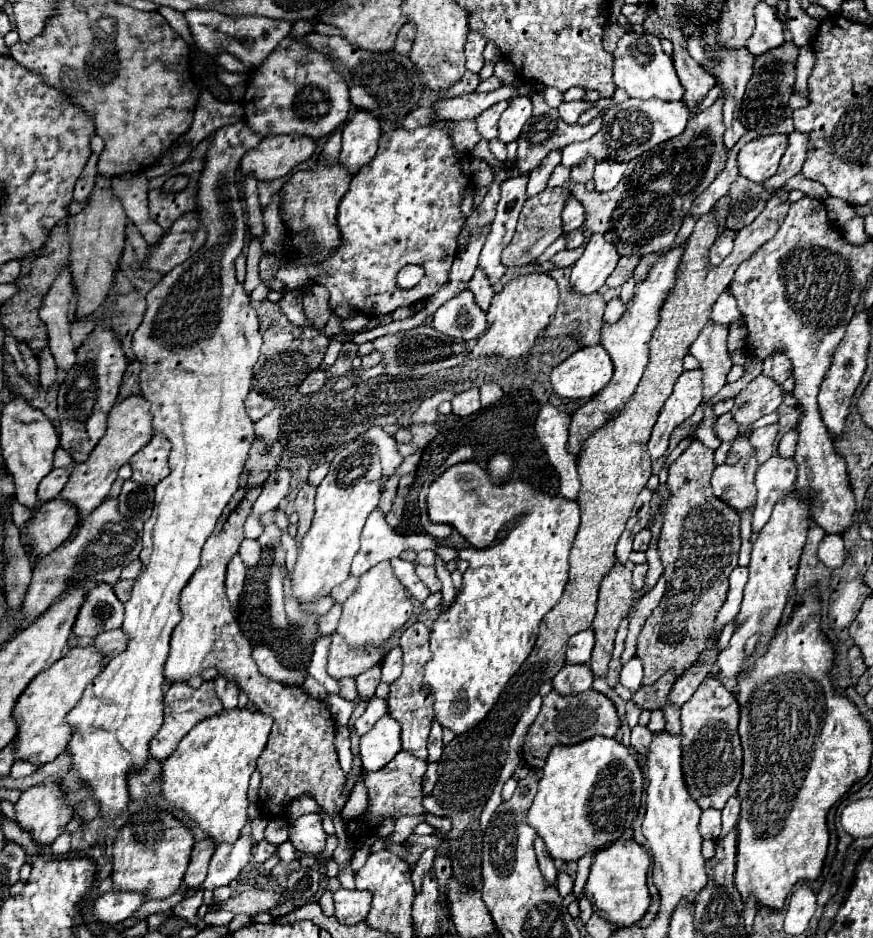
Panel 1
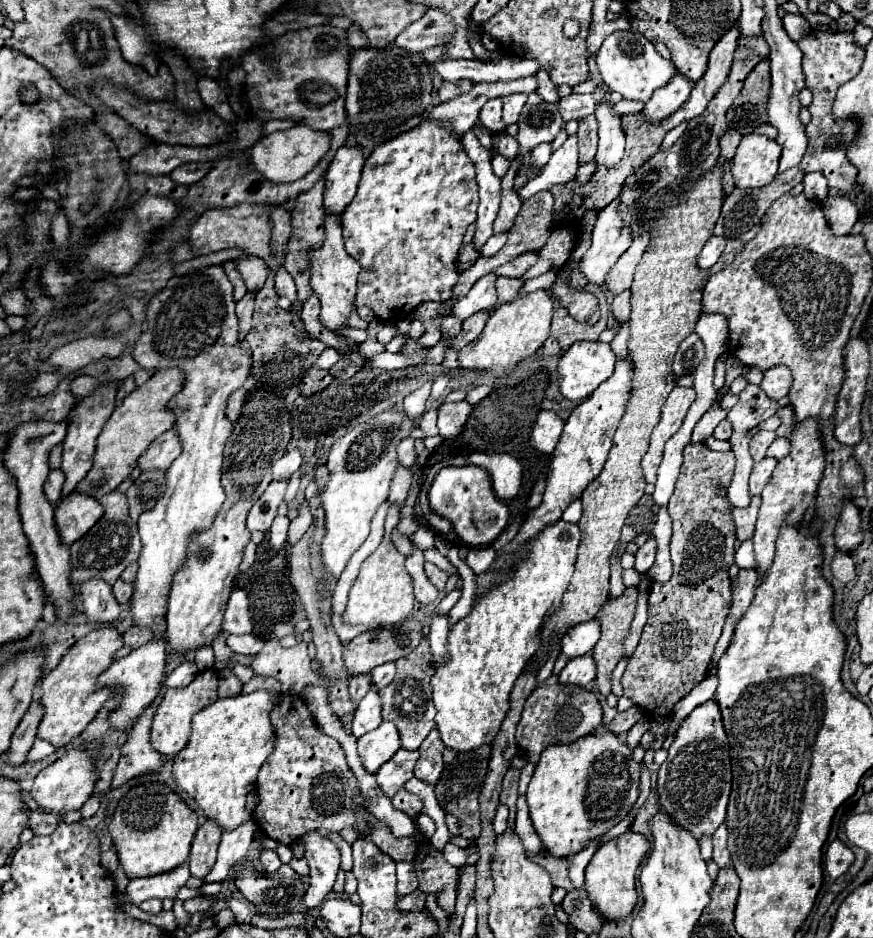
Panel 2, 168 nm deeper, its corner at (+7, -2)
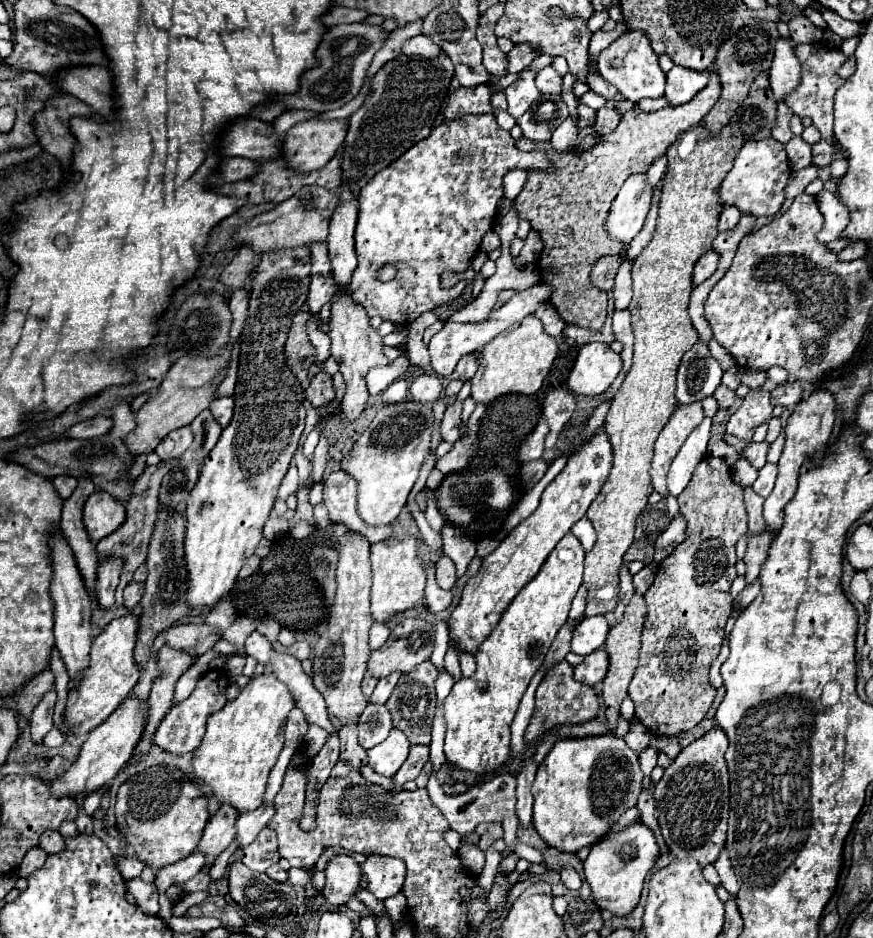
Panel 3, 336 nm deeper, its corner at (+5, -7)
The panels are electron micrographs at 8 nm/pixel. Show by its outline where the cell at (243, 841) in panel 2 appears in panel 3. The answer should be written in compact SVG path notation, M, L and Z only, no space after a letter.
M268 803L268 805L258 807L256 811L252 811L248 815L238 817L238 821L236 821L236 841L240 843L240 849L248 847L258 837L258 833L266 827L266 823L272 815L274 815L274 807L272 807L272 803Z

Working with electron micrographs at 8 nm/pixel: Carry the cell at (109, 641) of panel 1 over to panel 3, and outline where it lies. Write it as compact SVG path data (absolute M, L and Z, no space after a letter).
M186 623L186 625L172 625L162 631L166 637L166 645L186 651L190 655L204 655L212 645L220 639L216 629L206 623Z

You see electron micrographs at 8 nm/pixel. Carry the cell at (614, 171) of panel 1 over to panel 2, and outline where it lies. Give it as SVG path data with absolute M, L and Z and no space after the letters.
M606 92L596 106L594 112L598 120L598 152L596 152L596 164L598 166L612 166L618 162L618 158L624 156L624 132L620 128L620 116L614 112L614 104L610 100L610 94Z

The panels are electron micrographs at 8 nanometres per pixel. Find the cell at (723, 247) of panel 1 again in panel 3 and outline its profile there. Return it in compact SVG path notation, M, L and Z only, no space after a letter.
M714 249L706 251L706 253L698 259L698 263L696 263L696 267L694 267L692 281L694 281L696 285L698 285L698 283L702 283L702 281L706 281L706 279L716 271L718 261L720 261L720 255L718 255Z

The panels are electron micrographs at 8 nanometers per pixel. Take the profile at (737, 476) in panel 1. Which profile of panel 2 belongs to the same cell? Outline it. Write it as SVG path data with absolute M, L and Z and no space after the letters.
M752 502L748 508L734 508L734 522L736 522L736 538L740 542L748 540L754 536L754 524L758 516L758 506L760 502Z

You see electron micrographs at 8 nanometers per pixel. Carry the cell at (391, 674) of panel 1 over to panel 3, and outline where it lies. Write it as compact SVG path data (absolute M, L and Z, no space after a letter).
M396 671L396 673L390 673L388 677L380 679L378 685L376 685L376 689L374 689L374 693L372 693L372 697L370 697L370 701L374 701L374 703L386 703L388 697L390 697L390 693L392 693L392 689L394 689L394 685L396 685L396 681L400 679L400 675L402 673Z

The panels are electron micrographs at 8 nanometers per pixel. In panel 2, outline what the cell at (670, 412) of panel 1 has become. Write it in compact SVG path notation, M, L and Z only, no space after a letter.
M676 386L664 408L662 408L662 416L658 426L654 428L650 436L650 444L646 456L642 458L642 468L644 468L644 477L647 483L655 484L657 479L657 470L662 462L662 452L664 452L664 444L670 436L674 436L684 420L684 414L688 412L688 406L692 404L694 398L694 390L692 388L680 388Z

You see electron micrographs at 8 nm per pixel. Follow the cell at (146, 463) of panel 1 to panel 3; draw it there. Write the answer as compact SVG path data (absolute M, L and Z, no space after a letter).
M180 427L180 429L172 431L170 435L166 435L166 437L160 441L160 445L156 447L156 455L158 455L162 461L166 461L166 459L176 459L176 457L180 457L180 455L190 447L192 439L194 439L194 437L192 437L190 427Z

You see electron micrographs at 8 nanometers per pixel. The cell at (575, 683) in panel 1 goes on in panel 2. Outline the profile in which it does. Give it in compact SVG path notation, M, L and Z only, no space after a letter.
M592 654L572 658L566 668L560 672L560 682L562 684L574 684L574 686L588 686L594 680L596 674L596 664Z

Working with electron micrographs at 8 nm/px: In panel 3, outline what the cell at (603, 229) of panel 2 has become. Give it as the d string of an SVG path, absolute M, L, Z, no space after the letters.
M636 175L630 177L618 195L612 201L612 207L608 211L604 229L612 241L622 243L622 253L620 259L626 257L626 251L632 243L632 239L640 233L644 227L644 219L650 209L650 199L652 199L652 189L646 189L644 185L646 175Z

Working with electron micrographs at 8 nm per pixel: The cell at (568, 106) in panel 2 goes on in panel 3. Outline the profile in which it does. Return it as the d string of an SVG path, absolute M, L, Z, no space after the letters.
M588 91L588 93L584 93L582 97L580 97L580 103L584 103L584 105L588 105L588 107L592 107L592 109L600 109L606 101L600 97L600 95L596 95L594 91Z

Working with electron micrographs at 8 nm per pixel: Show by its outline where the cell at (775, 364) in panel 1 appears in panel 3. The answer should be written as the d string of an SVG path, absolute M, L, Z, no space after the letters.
M786 381L772 389L772 405L794 407L802 399L802 385L798 381Z

